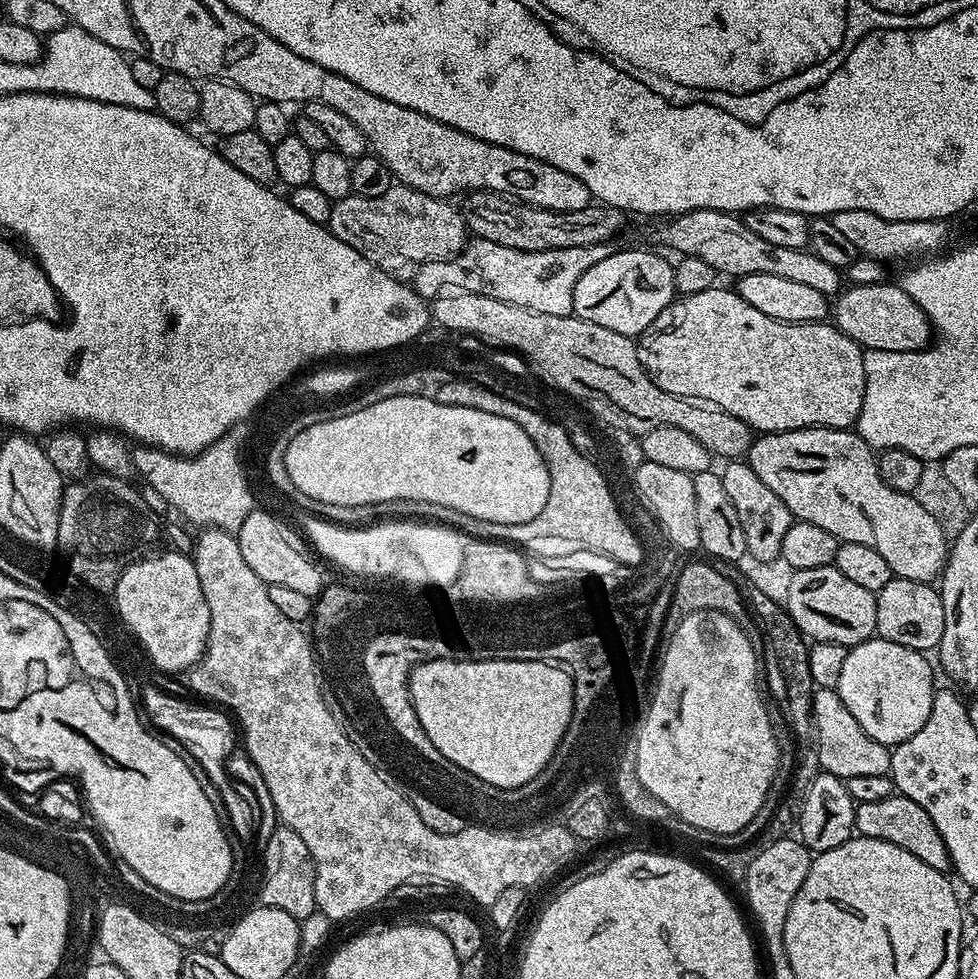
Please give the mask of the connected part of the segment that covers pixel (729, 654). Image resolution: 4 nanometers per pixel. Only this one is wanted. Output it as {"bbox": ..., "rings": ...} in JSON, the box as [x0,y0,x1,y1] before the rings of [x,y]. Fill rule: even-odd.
{"bbox":[634,612,779,835],"rings":[[[691,612],[688,616],[680,616],[678,622],[680,625],[677,626],[676,629],[672,632],[672,637],[667,637],[666,646],[668,647],[668,657],[666,662],[659,662],[658,670],[660,670],[660,677],[656,680],[656,689],[652,692],[652,701],[648,704],[648,713],[644,716],[644,721],[640,724],[640,733],[637,736],[634,736],[635,743],[635,769],[638,778],[638,782],[642,784],[643,787],[646,788],[647,791],[650,792],[654,796],[654,798],[658,798],[659,801],[663,803],[666,807],[669,808],[671,815],[677,816],[678,819],[683,820],[684,822],[688,822],[689,824],[698,827],[701,830],[712,831],[714,834],[718,835],[728,835],[734,834],[735,832],[739,832],[742,830],[744,826],[752,818],[754,818],[754,814],[757,814],[759,807],[762,806],[765,798],[767,797],[768,791],[771,789],[771,779],[774,778],[774,774],[776,772],[776,767],[778,766],[779,760],[779,752],[778,746],[775,742],[775,731],[771,729],[771,722],[769,718],[769,709],[767,707],[764,708],[764,700],[760,697],[760,690],[762,694],[762,688],[759,684],[756,685],[756,670],[758,674],[758,652],[752,649],[752,644],[748,641],[748,636],[743,627],[737,624],[732,617],[727,616],[726,614],[722,614],[721,612]]]}

